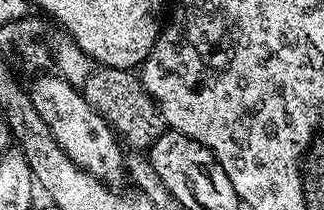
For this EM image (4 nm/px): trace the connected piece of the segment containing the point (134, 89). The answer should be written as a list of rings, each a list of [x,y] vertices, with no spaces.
[[[111,66],[94,68],[80,91],[88,104],[114,129],[117,137],[135,151],[145,151],[168,129],[157,102],[142,86],[142,79],[137,73]]]

